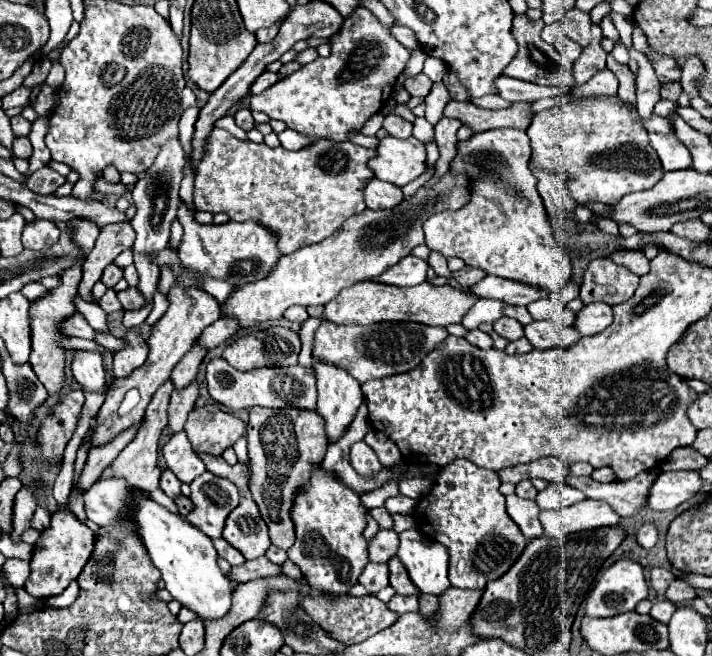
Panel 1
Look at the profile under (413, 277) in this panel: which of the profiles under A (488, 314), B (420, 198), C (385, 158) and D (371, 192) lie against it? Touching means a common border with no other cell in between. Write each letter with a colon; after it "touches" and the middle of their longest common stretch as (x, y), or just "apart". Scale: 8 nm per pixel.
A: apart
B: touches (391, 266)
C: apart
D: apart

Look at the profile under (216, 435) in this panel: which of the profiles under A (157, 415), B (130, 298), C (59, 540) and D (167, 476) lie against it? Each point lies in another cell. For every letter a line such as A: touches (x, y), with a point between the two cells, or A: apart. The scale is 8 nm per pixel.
A: apart
B: apart
C: apart
D: apart

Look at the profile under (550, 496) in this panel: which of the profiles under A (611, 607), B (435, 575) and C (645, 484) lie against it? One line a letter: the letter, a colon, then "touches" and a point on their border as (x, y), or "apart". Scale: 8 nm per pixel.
A: apart
B: apart
C: touches (576, 489)

